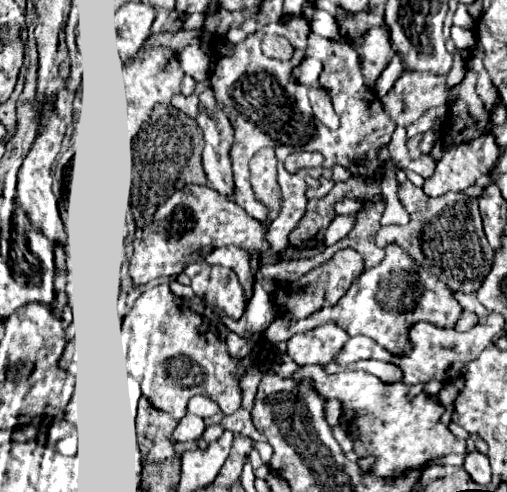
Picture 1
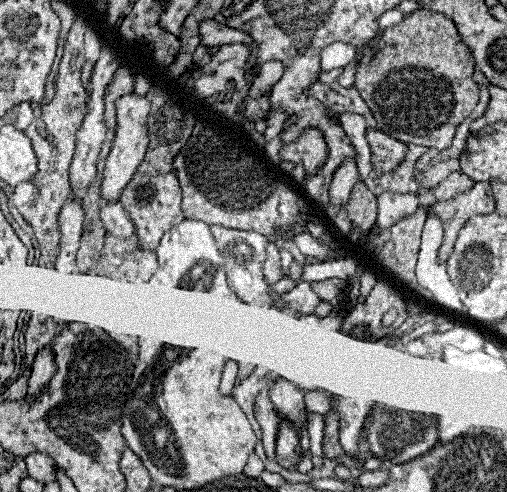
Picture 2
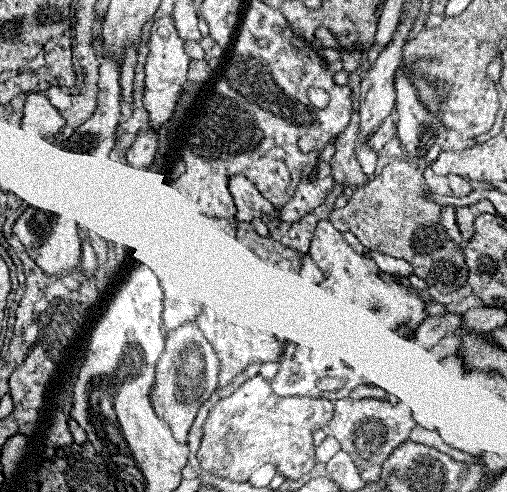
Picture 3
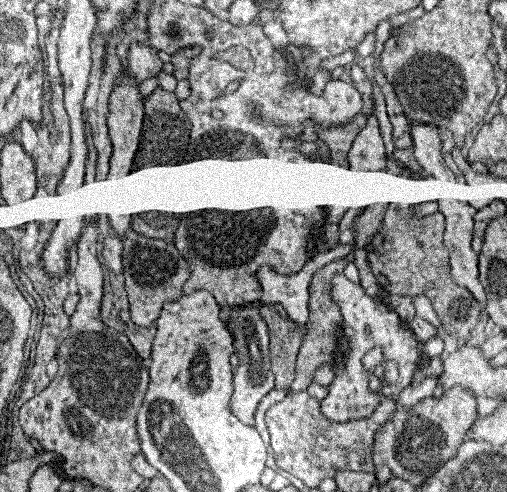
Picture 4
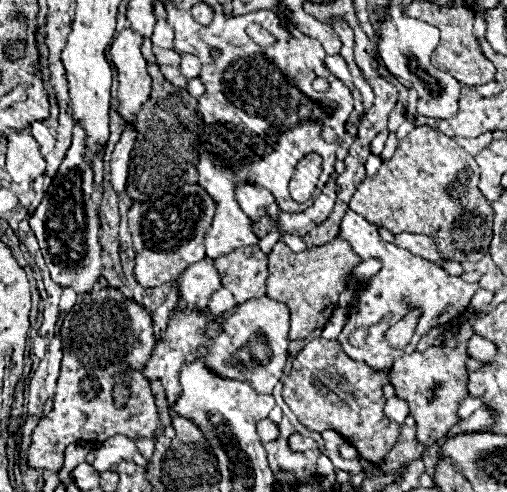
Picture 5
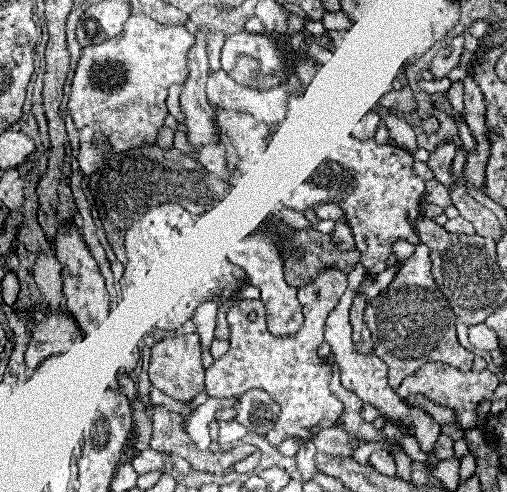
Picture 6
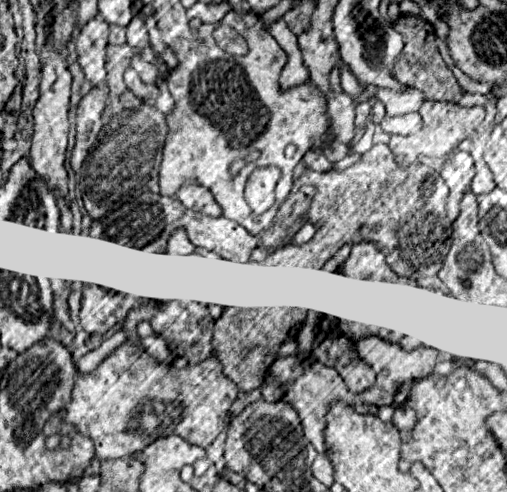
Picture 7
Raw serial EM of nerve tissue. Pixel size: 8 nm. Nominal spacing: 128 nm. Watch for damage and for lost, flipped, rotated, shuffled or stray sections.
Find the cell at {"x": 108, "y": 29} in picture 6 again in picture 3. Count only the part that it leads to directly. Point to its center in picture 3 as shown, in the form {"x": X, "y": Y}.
{"x": 167, "y": 66}

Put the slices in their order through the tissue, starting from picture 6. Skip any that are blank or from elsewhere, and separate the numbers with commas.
6, 1, 7, 5, 3, 4, 2

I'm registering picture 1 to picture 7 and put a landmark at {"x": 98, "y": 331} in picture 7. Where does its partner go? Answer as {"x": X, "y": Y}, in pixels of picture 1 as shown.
{"x": 139, "y": 281}

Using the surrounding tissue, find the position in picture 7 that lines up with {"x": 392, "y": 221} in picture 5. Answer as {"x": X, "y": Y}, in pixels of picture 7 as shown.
{"x": 346, "y": 233}

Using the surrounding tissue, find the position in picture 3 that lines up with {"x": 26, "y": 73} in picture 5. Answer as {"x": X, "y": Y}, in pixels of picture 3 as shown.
{"x": 58, "y": 43}

